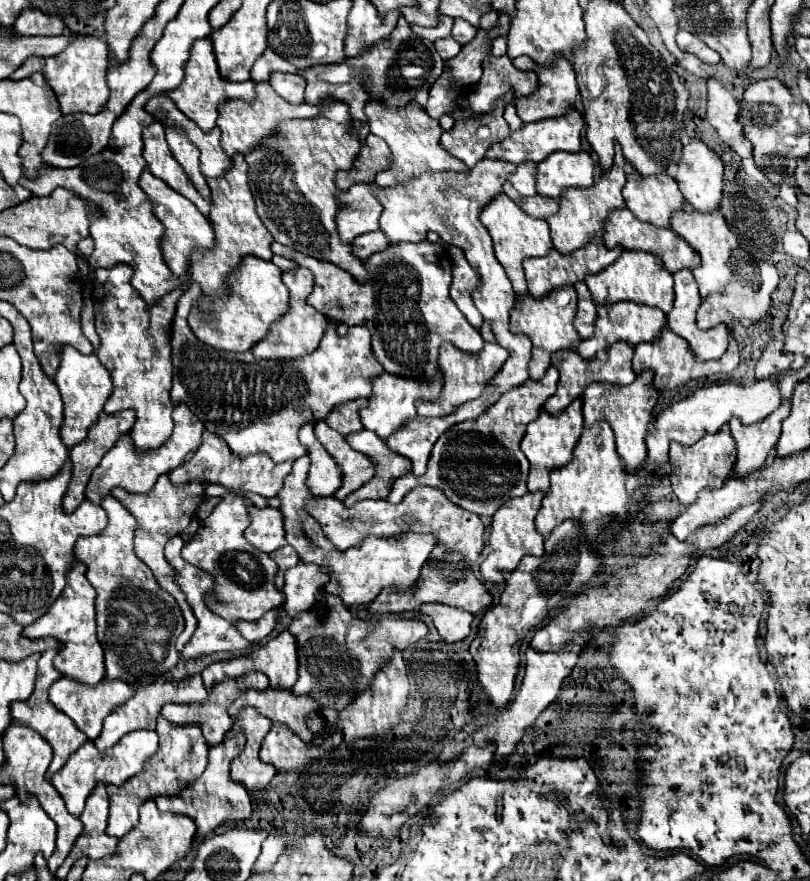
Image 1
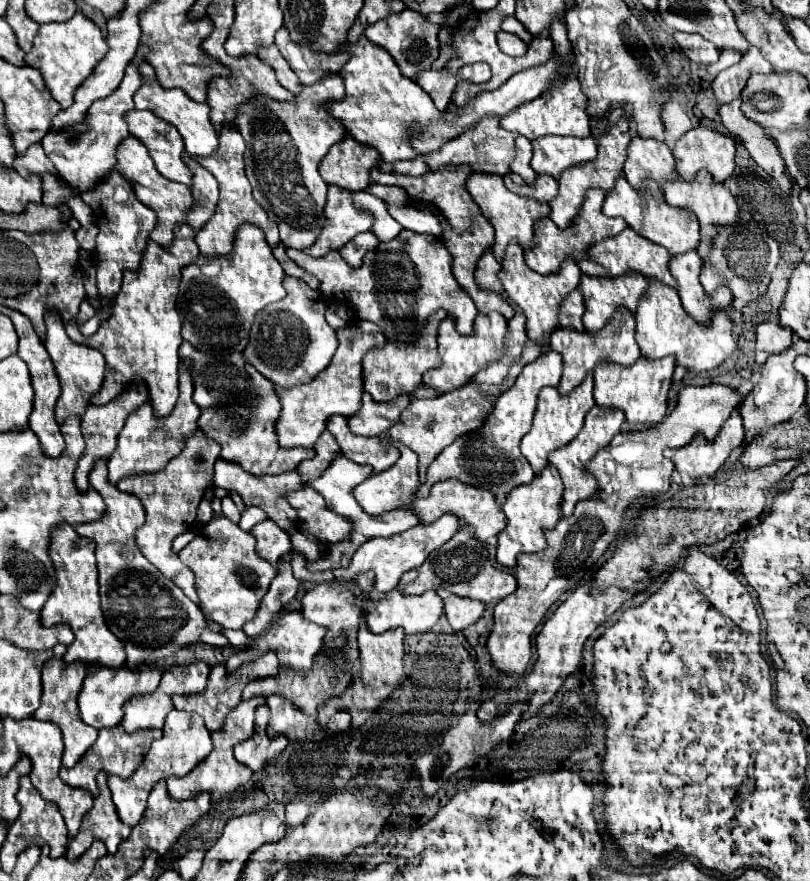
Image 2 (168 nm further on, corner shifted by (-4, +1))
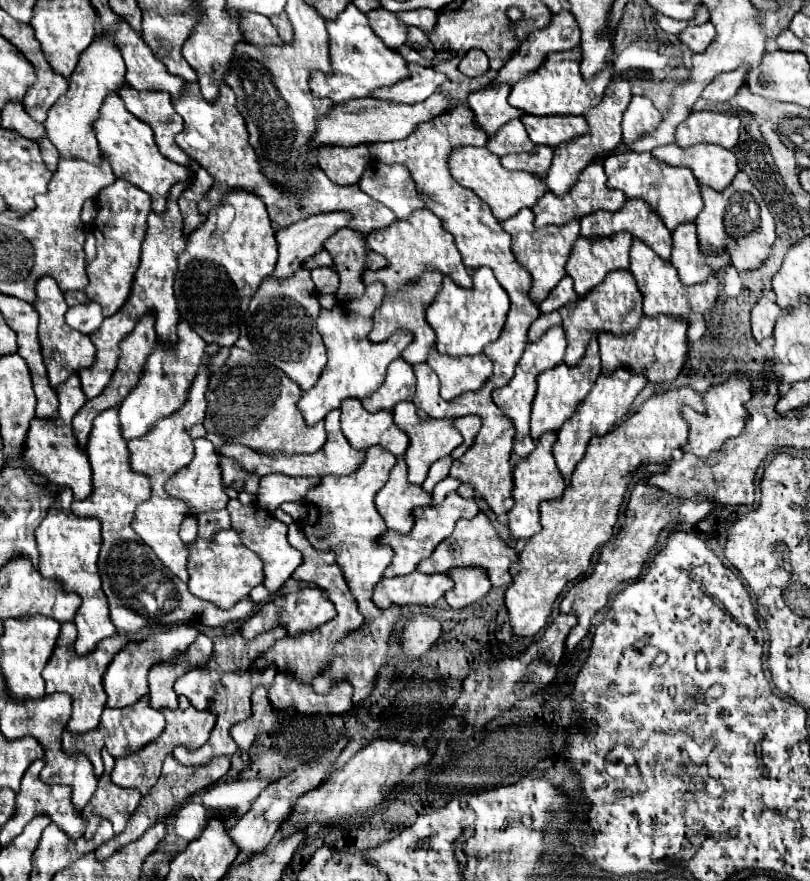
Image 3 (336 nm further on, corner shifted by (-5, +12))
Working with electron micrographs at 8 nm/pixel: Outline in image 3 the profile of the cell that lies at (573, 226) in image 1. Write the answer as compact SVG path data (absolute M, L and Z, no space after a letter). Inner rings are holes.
M626 81L610 83L606 87L606 93L604 93L604 99L600 101L600 105L596 105L592 111L588 111L586 121L590 125L590 133L586 137L578 137L576 141L570 141L568 145L560 145L560 149L554 151L554 161L552 161L552 167L550 167L544 183L552 193L556 193L556 197L564 197L572 189L572 185L578 181L580 173L592 161L600 161L602 153L614 151L620 145L620 137L622 137L620 123L622 123L622 115L624 115L626 107L630 105L630 99L632 99L632 93L630 93L630 85Z

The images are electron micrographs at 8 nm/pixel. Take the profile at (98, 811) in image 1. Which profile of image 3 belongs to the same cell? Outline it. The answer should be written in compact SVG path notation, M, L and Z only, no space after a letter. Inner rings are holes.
M102 749L102 759L104 759L104 773L98 779L98 789L88 801L88 805L82 809L82 817L86 821L86 831L84 837L92 839L96 833L96 827L102 819L108 819L114 825L116 835L124 831L128 819L136 811L140 803L140 793L134 789L120 789L110 781L110 771L114 765L114 757Z

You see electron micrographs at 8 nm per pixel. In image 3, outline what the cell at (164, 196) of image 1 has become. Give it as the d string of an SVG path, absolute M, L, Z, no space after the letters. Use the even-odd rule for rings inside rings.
M116 93L108 95L108 101L104 101L104 109L100 109L100 117L96 119L96 137L100 143L100 151L110 159L110 165L116 173L116 177L122 177L130 181L132 185L140 187L152 197L152 211L164 213L166 211L166 197L172 185L186 181L190 177L190 169L182 167L178 163L168 161L156 147L152 129L136 119L132 113L126 111L124 101Z

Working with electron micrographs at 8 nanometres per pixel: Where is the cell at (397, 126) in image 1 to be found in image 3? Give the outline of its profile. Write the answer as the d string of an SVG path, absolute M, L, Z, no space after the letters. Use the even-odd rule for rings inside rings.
M348 5L336 21L326 21L326 29L330 35L332 73L314 71L310 75L310 89L314 97L328 97L334 103L346 103L352 99L372 97L376 89L392 87L410 77L408 65L400 53L388 49L384 41L380 41L380 37L372 31L368 17L354 5Z

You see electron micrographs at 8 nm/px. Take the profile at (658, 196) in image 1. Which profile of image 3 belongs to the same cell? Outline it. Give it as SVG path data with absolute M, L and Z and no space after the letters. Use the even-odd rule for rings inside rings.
M632 97L624 119L622 119L622 133L624 145L632 145L634 141L642 139L644 135L650 135L658 129L662 121L662 115L658 113L658 109L652 105L650 99L646 97Z

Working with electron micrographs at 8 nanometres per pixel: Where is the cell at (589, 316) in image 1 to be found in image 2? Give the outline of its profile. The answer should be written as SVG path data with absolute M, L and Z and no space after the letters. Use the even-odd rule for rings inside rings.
M577 288L571 294L567 294L567 298L563 300L563 304L559 306L559 324L563 328L571 326L575 330L583 330L583 322L581 322L583 312L585 312L585 304L583 304L581 290Z

